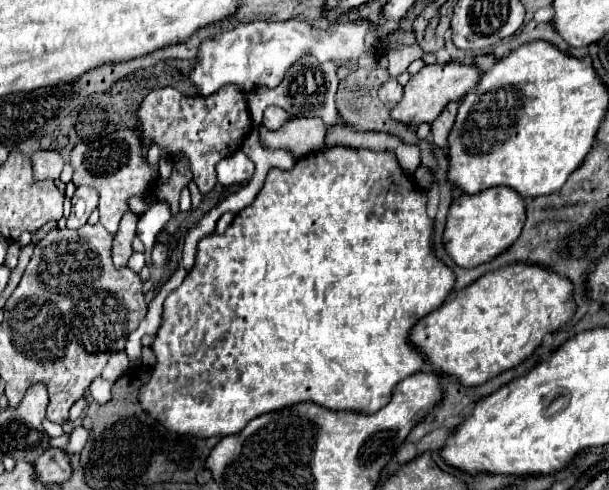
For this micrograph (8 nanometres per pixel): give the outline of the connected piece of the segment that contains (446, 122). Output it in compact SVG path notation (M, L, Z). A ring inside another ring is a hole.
M449 102L441 116L431 124L431 136L433 136L433 144L439 146L439 148L445 148L447 146L447 136L449 136L449 128L453 126L455 122L455 116L457 116L457 102Z

